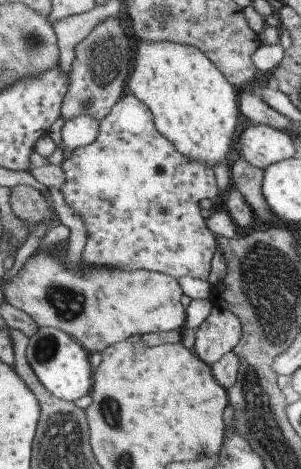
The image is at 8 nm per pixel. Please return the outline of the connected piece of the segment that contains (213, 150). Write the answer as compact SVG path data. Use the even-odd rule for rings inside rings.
M139 40L135 69L128 81L128 89L151 109L158 130L172 141L182 154L192 160L205 162L207 167L217 162L225 164L229 151L233 150L233 144L236 143L235 137L241 121L242 109L239 109L236 87L227 79L219 66L215 65L202 49L194 45L181 44L179 41Z

